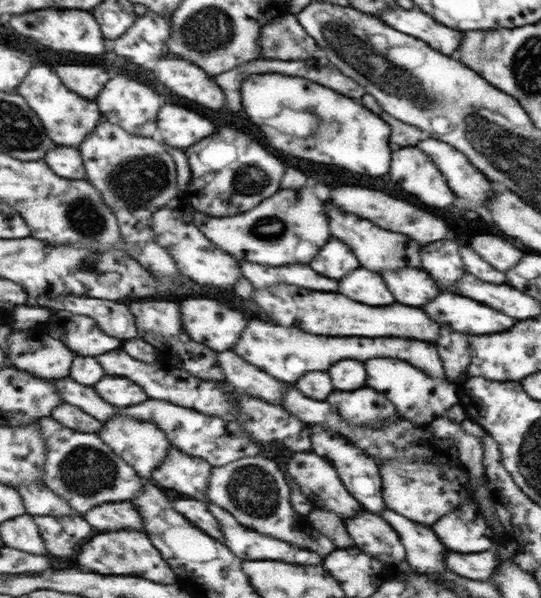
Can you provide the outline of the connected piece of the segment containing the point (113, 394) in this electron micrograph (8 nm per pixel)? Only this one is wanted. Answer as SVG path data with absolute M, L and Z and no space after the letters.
M106 377L98 383L96 387L100 391L100 395L114 406L130 407L148 402L148 392L144 391L144 387L138 383L134 383L131 379L122 379L122 377Z

